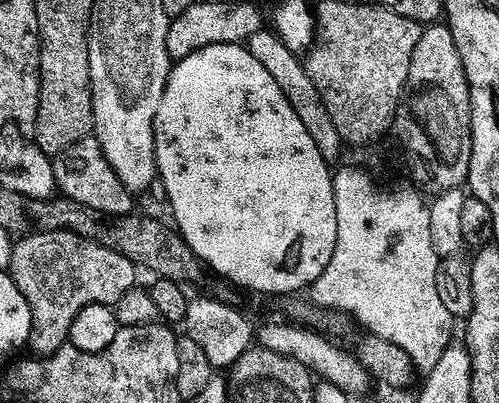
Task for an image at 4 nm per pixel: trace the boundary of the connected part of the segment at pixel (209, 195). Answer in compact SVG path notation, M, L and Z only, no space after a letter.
M243 45L207 46L204 50L179 59L173 65L162 96L162 104L158 104L156 169L159 181L164 181L164 190L168 193L168 202L172 205L178 231L209 271L217 270L234 285L245 286L248 290L261 290L262 293L268 294L267 296L292 296L297 293L295 290L304 290L319 278L321 281L327 275L339 234L338 214L334 202L334 170L328 166L331 166L329 159L325 158L318 148L306 124L302 124L298 112L294 112L282 88L278 88L274 76L270 76L270 72L262 68L262 64L258 64L258 60L254 60L252 53Z

